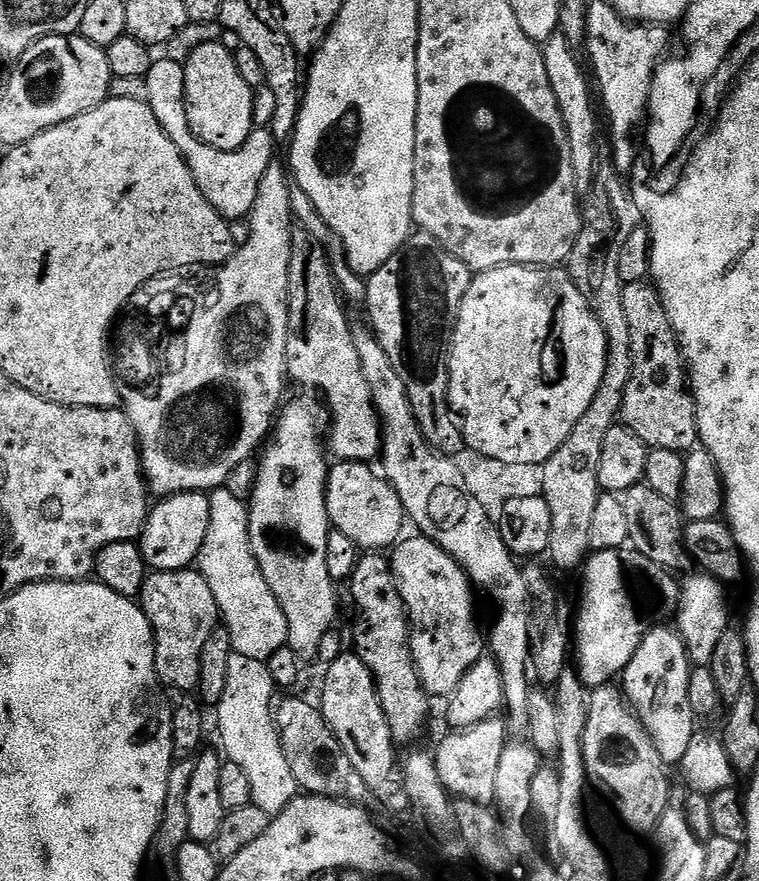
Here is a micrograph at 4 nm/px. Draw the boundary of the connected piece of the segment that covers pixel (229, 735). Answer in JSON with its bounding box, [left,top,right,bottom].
[214,652,298,818]

